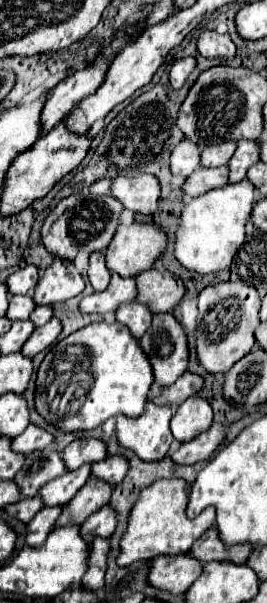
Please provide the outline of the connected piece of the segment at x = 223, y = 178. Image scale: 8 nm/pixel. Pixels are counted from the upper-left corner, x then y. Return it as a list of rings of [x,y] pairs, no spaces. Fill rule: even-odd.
[[[228,166],[200,168],[188,176],[182,190],[188,198],[194,198],[194,196],[200,196],[212,188],[220,188],[224,184],[228,184]]]

